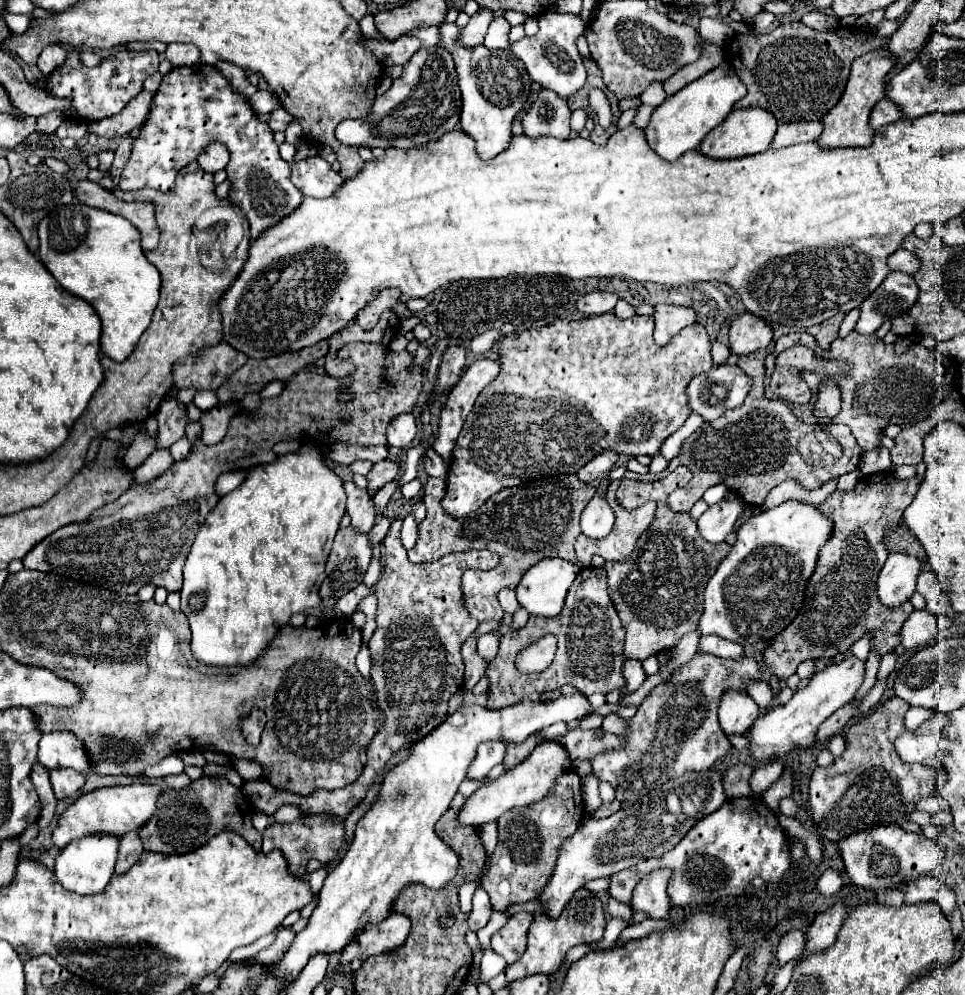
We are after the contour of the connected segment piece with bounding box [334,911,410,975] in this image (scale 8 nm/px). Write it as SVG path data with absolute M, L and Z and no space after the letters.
M394 911L390 919L378 925L370 925L370 929L364 929L350 945L346 945L346 949L340 953L340 961L334 973L336 975L342 973L354 959L366 961L368 957L382 955L402 947L408 939L408 933L410 933L410 919Z

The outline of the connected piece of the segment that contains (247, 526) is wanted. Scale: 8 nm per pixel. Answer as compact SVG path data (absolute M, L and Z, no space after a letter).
M304 443L300 453L282 455L274 463L258 465L258 467L250 469L246 481L238 489L230 491L228 495L224 495L218 501L218 505L210 511L210 517L206 517L206 523L198 531L196 541L194 541L190 553L188 553L188 559L186 559L186 565L184 565L184 587L180 591L180 595L182 595L182 613L188 617L188 623L190 623L190 629L192 629L192 645L190 645L190 649L192 649L194 659L198 663L218 665L218 667L250 667L270 647L270 643L278 635L278 629L288 625L292 615L320 605L320 585L322 585L322 581L326 577L326 559L328 559L328 553L330 553L330 547L332 547L332 539L334 539L334 535L338 531L338 523L340 523L342 515L346 513L344 505L346 505L346 493L344 493L342 481L334 471L330 471L322 463L322 453L320 453L320 447L316 443Z

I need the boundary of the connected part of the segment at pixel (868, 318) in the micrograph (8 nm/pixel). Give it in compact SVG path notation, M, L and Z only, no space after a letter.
M894 271L886 281L862 303L856 331L862 335L874 333L884 321L906 313L918 299L916 281L900 271Z

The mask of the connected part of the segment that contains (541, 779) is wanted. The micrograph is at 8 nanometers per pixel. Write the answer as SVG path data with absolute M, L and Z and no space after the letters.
M556 741L540 743L522 763L518 763L516 767L506 771L502 777L484 783L476 793L472 793L460 809L460 823L480 827L482 823L500 819L502 813L506 813L514 807L526 807L526 805L538 803L544 797L548 797L548 793L554 789L556 777L560 777L562 773L566 773L570 769L572 769L572 761L562 743L556 743Z

